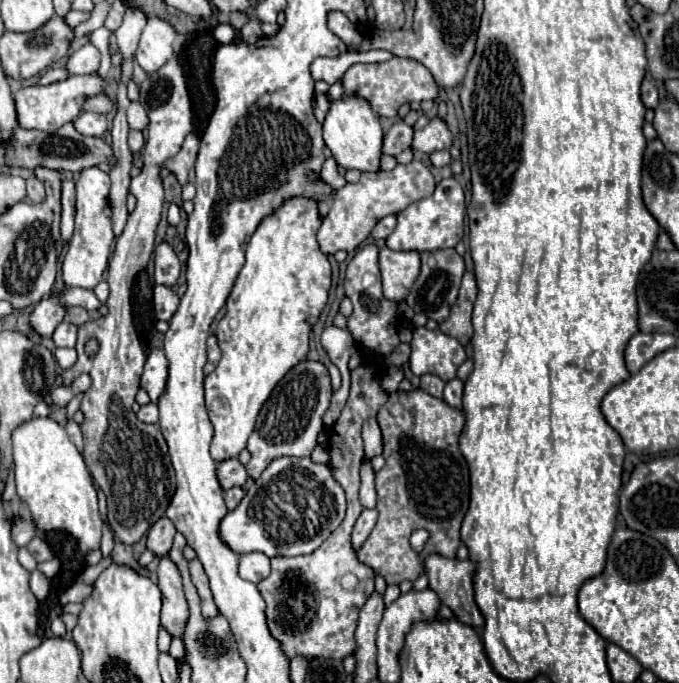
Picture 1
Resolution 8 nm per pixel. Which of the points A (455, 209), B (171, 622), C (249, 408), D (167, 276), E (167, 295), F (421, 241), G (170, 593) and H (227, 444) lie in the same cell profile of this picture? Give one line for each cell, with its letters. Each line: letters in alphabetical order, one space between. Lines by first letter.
A F
B G
C H
D
E

